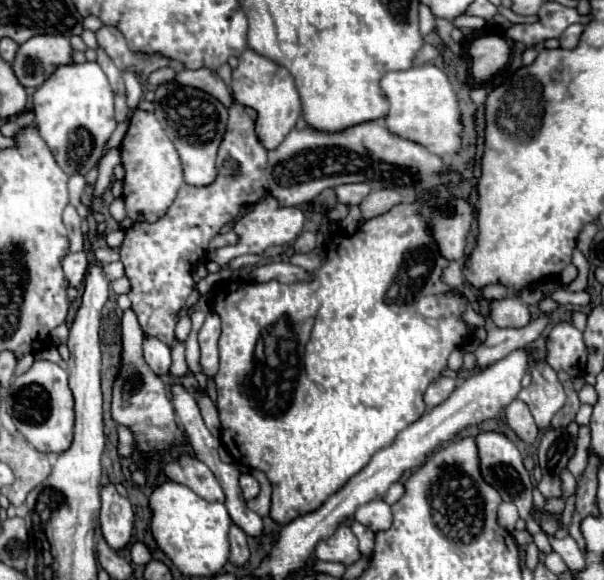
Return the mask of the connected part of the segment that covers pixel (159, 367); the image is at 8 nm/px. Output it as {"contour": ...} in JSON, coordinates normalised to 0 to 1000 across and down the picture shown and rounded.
{"contour":[[[238,581],[238,619],[258,647],[275,647],[285,626],[285,598],[258,581]]]}

